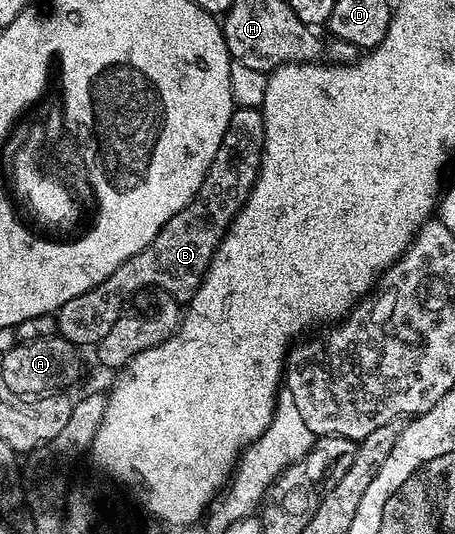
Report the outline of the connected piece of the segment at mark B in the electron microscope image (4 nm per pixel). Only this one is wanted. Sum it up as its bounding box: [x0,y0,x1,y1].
[57,107,266,346]

